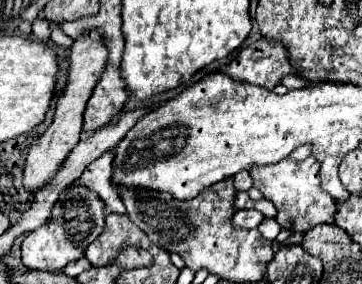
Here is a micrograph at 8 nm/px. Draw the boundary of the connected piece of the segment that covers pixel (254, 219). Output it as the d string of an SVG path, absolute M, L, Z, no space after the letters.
M239 210L233 216L233 226L239 226L239 228L257 228L263 222L263 218L265 216L259 210Z

